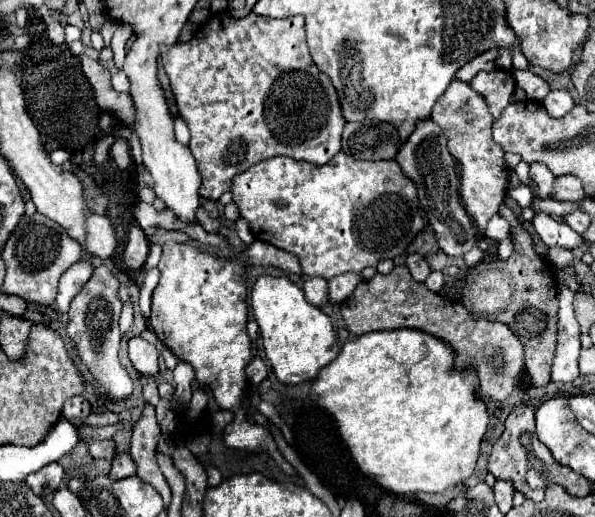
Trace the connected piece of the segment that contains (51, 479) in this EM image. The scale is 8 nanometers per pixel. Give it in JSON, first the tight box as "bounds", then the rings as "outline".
{"bounds":[24,462,66,496],"outline":[[[54,462],[54,464],[40,468],[38,472],[32,472],[30,476],[26,476],[24,482],[32,488],[34,494],[44,496],[46,492],[56,492],[60,486],[64,486],[64,480],[66,480],[64,468],[58,462]]]}

